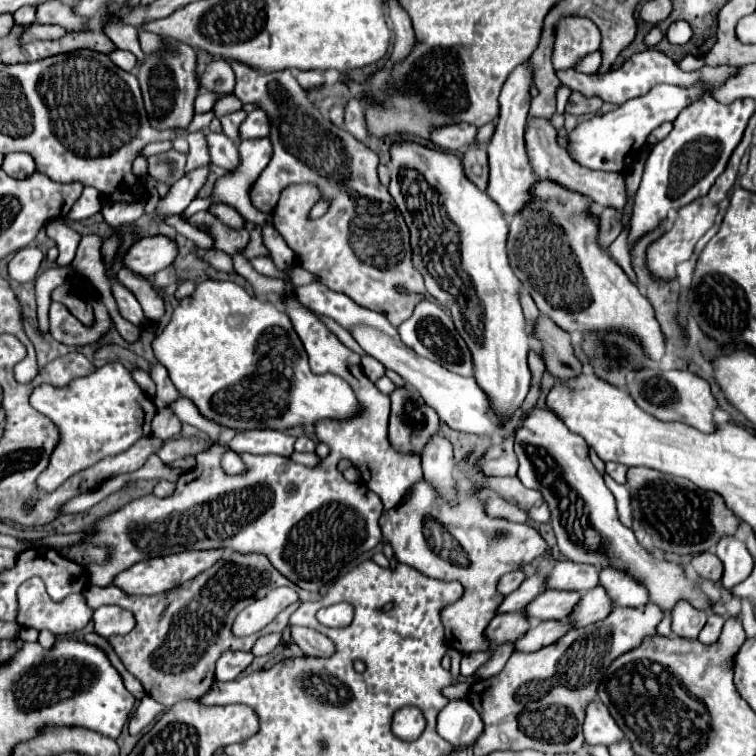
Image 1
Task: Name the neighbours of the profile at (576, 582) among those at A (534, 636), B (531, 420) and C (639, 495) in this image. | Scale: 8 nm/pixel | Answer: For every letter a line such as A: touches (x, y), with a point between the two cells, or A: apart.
A: apart
B: touches (580, 562)
C: apart

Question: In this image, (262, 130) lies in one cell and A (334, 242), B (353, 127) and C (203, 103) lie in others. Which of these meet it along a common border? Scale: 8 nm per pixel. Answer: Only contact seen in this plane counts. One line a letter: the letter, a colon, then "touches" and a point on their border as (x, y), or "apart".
A: touches (267, 118)
B: apart
C: apart

